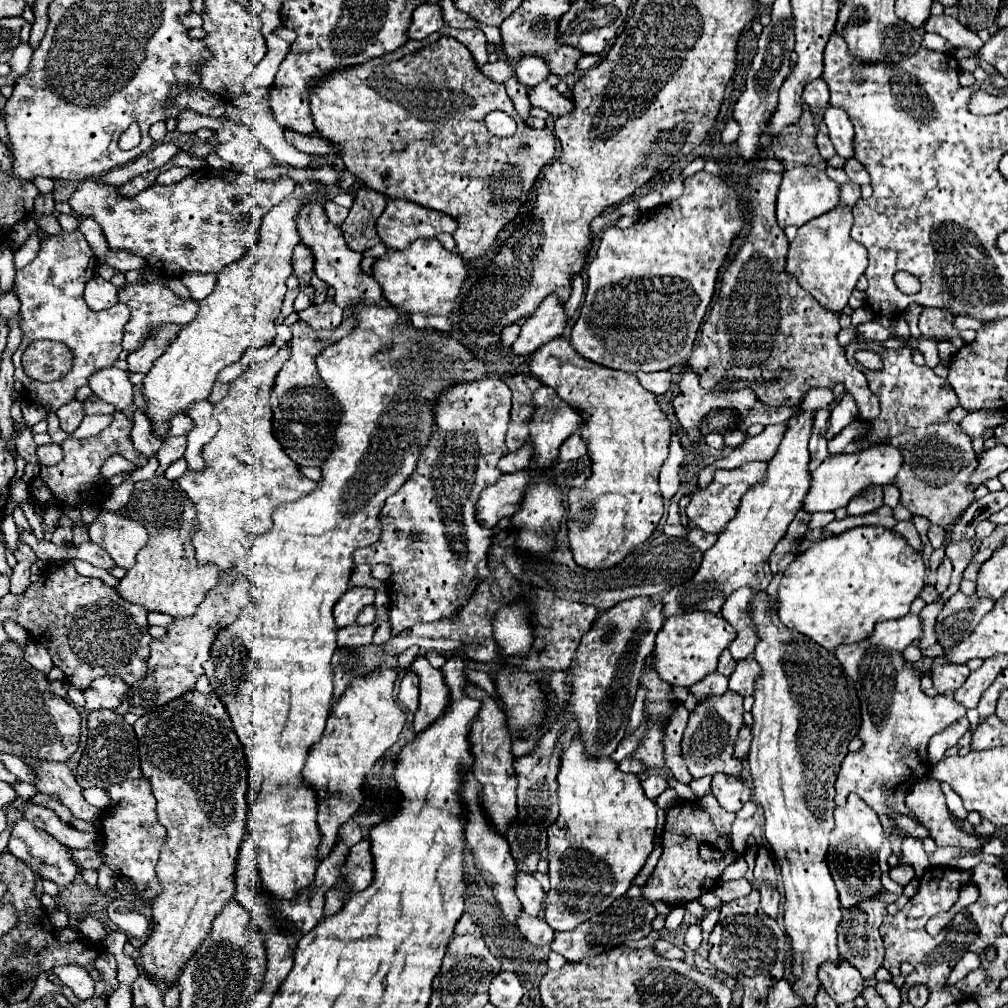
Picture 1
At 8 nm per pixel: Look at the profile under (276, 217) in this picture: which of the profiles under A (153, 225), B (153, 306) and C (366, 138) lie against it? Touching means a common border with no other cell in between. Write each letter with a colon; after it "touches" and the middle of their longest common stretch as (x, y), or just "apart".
A: touches (259, 233)
B: touches (196, 316)
C: apart

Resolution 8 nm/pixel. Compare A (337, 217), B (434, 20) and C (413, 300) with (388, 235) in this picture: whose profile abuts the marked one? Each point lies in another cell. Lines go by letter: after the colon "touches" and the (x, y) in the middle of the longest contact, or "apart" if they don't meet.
A: apart
B: apart
C: touches (412, 242)

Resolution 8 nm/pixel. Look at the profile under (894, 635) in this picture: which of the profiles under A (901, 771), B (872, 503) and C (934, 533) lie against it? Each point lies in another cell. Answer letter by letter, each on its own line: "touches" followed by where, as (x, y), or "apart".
A: touches (883, 646)
B: apart
C: apart

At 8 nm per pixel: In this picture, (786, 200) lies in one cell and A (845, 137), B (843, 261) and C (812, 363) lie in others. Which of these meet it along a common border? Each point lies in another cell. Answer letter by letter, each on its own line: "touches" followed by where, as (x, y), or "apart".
A: apart
B: touches (818, 216)
C: touches (776, 204)

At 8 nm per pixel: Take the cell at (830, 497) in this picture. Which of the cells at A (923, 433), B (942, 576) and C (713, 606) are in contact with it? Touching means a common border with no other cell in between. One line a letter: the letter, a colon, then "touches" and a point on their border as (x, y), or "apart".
A: touches (899, 450)
B: apart
C: touches (807, 491)

